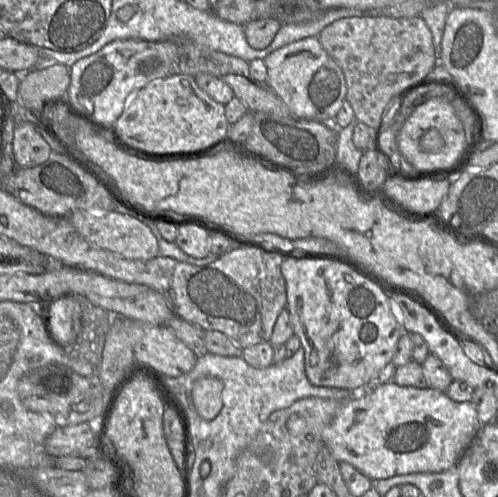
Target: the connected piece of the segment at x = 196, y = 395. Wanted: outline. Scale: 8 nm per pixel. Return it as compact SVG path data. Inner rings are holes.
M201 377L192 385L191 403L197 414L214 419L223 407L223 383L218 378Z

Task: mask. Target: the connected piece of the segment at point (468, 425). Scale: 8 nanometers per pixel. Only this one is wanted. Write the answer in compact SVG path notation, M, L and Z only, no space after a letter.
M389 381L372 390L361 391L346 401L331 423L323 430L322 439L324 446L327 447L332 456L338 462L347 462L364 474L372 481L387 479L396 475L411 473L440 473L456 465L463 453L470 446L475 435L478 433L482 423L480 422L476 408L471 401L456 402L451 400L445 392L433 388L419 389L415 387L399 386L393 381Z

